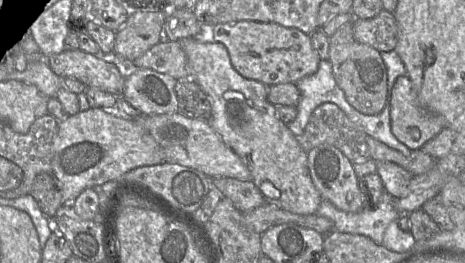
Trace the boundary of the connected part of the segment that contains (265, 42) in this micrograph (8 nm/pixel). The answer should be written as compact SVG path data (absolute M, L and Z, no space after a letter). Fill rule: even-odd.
M243 20L217 23L212 31L214 41L227 48L232 66L246 79L259 81L266 86L296 83L318 70L321 58L312 46L311 34L298 28L274 22Z

